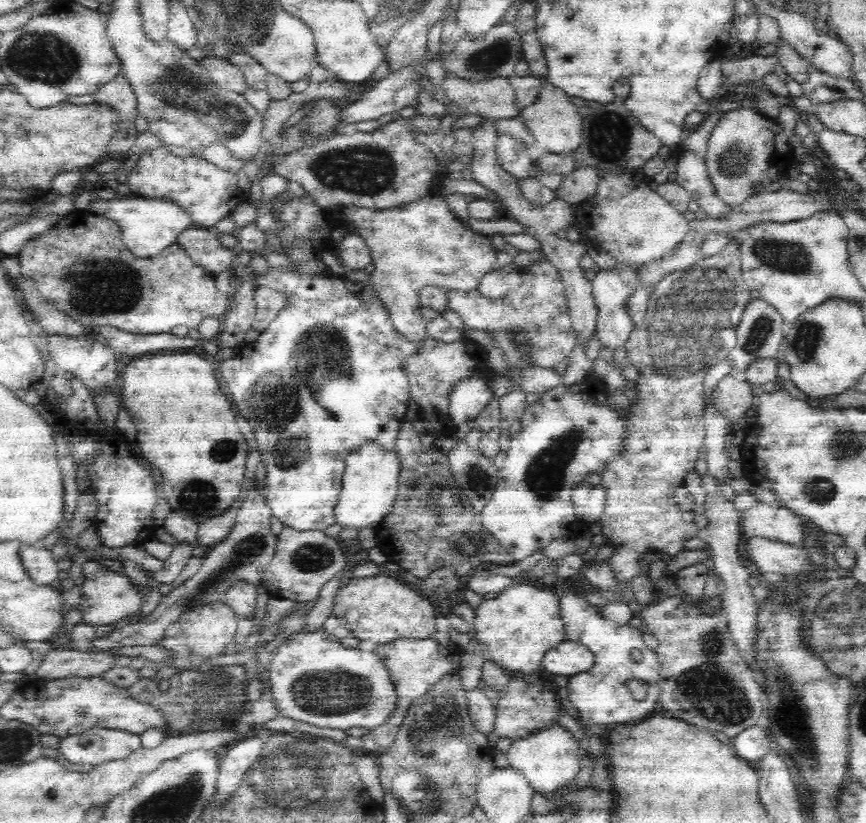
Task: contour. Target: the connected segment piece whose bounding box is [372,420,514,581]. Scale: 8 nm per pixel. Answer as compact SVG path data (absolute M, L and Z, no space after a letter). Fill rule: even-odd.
M406 420L401 424L394 449L400 459L397 499L384 520L372 528L377 536L377 544L388 558L388 562L400 565L419 579L427 578L434 568L447 566L453 568L465 581L475 571L487 570L497 565L510 565L514 562L506 548L483 527L468 496L454 480L448 457L436 448L425 450L420 441L420 434L416 433L411 422Z

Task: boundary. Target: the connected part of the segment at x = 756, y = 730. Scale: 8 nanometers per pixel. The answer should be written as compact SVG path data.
M764 722L746 728L732 740L734 740L732 744L734 744L736 754L748 762L756 762L756 760L764 758L772 747L769 732Z

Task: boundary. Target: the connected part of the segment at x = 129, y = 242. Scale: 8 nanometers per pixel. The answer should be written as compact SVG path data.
M128 195L128 198L122 198L122 200L102 201L98 199L90 203L88 211L118 223L124 247L139 259L152 258L160 254L168 246L176 244L178 236L187 230L186 228L193 226L190 215L186 209L182 208L182 205L162 197Z

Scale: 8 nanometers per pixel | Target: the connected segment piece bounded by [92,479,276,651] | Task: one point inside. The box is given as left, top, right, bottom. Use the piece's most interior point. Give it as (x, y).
(244, 554)

